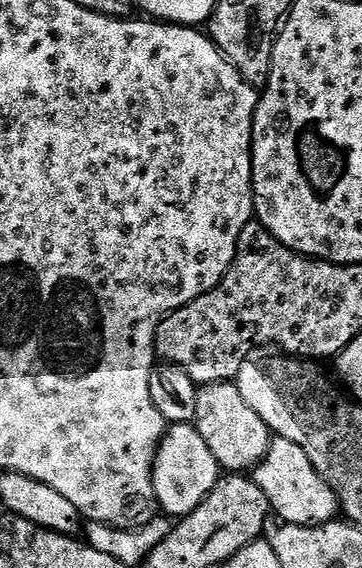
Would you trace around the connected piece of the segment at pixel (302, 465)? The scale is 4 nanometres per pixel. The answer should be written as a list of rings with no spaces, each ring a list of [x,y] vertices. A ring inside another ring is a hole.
[[[275,436],[268,455],[252,470],[252,480],[264,491],[277,520],[290,525],[323,525],[339,516],[338,496],[330,484],[312,467],[312,459],[292,439]],[[278,513],[278,514],[277,514]]]

